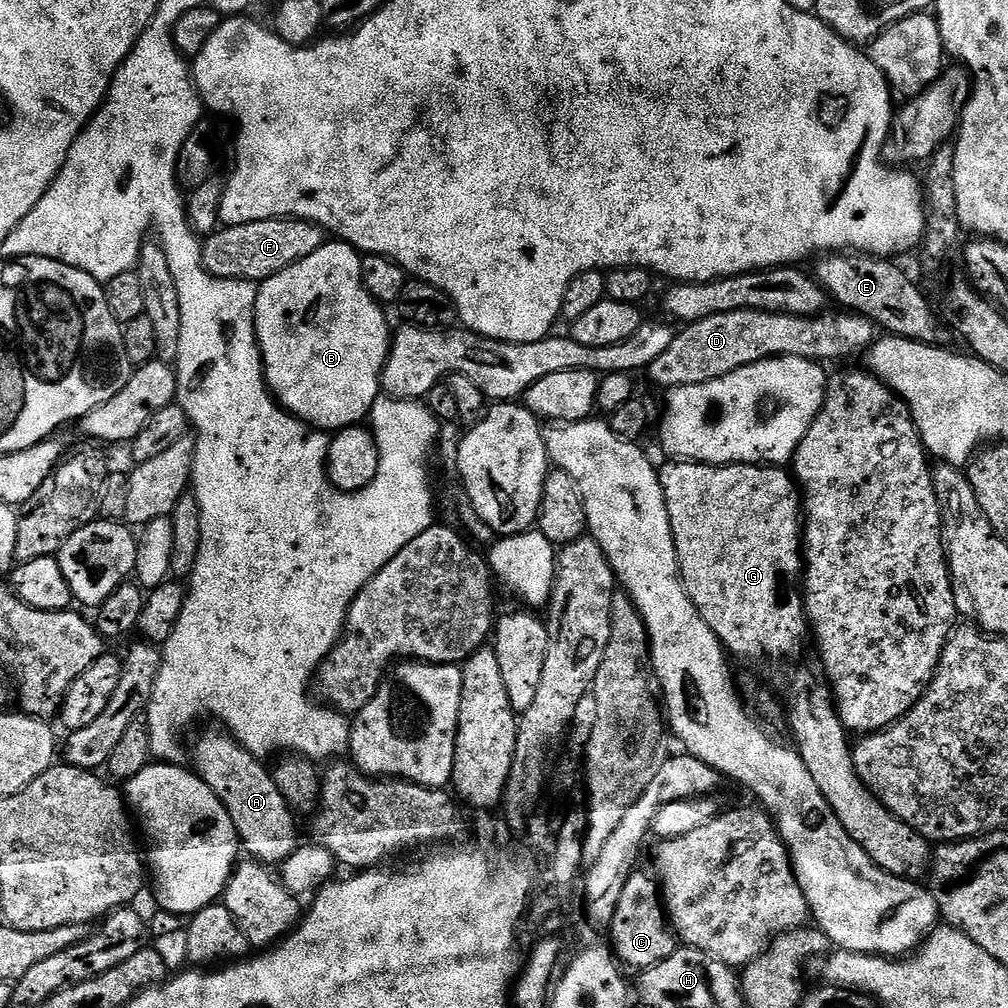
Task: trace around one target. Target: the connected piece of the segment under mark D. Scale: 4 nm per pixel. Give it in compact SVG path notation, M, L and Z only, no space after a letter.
M753 308L714 314L681 327L674 342L646 370L663 390L698 386L714 382L742 366L769 360L775 356L797 356L807 360L844 360L855 352L863 353L878 339L878 329L864 316L847 310L825 311L818 316L787 316L781 312L756 312Z

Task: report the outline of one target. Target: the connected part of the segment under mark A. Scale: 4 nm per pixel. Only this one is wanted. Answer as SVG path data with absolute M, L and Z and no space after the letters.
M224 730L219 731L202 733L197 738L196 745L190 748L190 760L192 756L193 762L196 763L194 771L197 776L203 778L206 786L210 786L210 790L214 790L214 794L222 802L222 806L226 806L236 827L236 833L240 836L243 851L251 859L260 861L261 864L280 866L297 850L297 817L294 815L292 807L286 802L286 798L282 798L281 792L278 791L271 771L267 767L264 769L265 761L251 756L243 746L237 744L235 736Z

